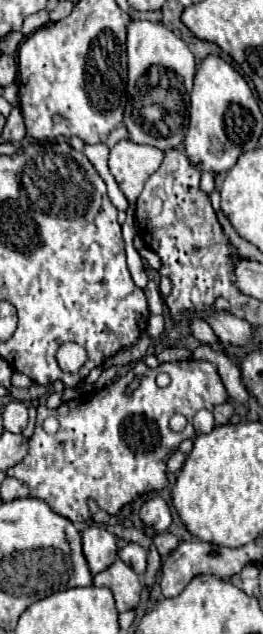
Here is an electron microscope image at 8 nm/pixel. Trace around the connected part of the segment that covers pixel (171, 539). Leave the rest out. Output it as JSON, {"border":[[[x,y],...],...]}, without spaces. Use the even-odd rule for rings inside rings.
{"border":[[[170,532],[157,534],[152,538],[152,540],[153,543],[156,544],[156,548],[158,548],[158,552],[160,552],[162,556],[170,554],[170,552],[178,546],[178,538]]]}

